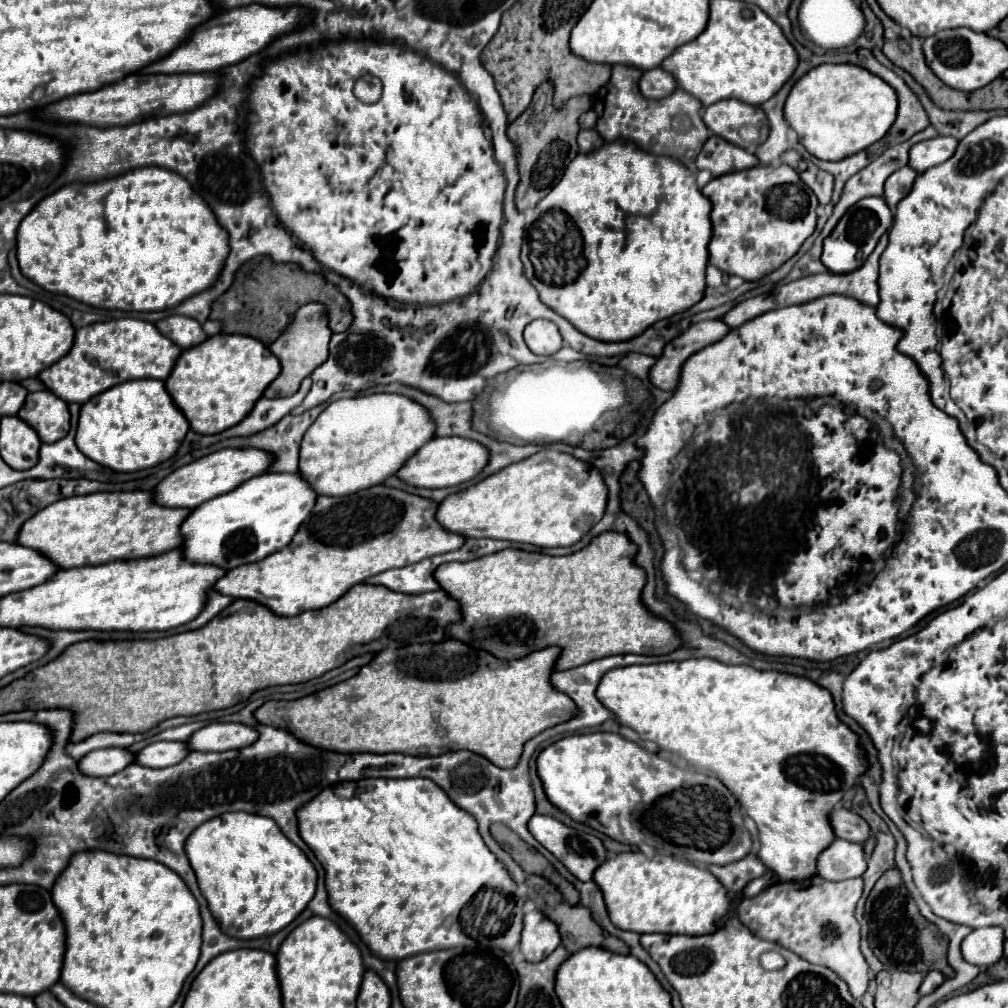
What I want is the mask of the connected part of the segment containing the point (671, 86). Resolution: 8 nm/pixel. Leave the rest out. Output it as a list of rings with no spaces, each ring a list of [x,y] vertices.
[[[657,67],[657,69],[649,69],[643,73],[639,87],[647,99],[661,99],[661,97],[671,95],[677,89],[677,81],[671,73]]]

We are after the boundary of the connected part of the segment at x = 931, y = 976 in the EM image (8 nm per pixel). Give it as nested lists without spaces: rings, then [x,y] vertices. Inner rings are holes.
[[[931,971],[931,973],[927,973],[927,977],[923,979],[923,983],[921,983],[921,987],[919,987],[919,995],[929,995],[931,991],[935,991],[941,983],[943,983],[943,975],[939,973],[939,971]]]

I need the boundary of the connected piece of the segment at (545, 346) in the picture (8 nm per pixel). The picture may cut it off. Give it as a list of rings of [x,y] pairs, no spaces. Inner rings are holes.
[[[537,319],[525,327],[525,343],[535,355],[551,357],[563,347],[563,337],[553,321]]]

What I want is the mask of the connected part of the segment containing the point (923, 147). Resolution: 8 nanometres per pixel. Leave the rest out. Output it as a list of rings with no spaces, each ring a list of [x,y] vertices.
[[[935,137],[935,139],[927,139],[921,141],[917,145],[911,147],[909,151],[909,165],[917,171],[923,173],[933,165],[941,165],[945,163],[949,157],[953,157],[957,149],[957,139],[951,137]]]

